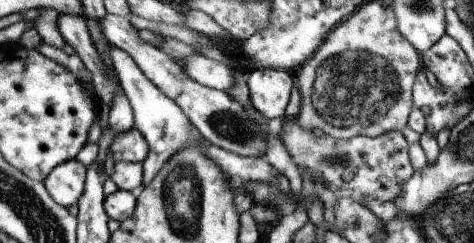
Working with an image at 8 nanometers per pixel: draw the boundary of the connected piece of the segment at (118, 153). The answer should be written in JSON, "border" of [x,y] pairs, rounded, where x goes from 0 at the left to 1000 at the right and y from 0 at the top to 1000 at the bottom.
{"border":[[[287,527],[249,551],[228,613],[241,667],[291,667],[304,671],[316,638],[312,572]]]}

